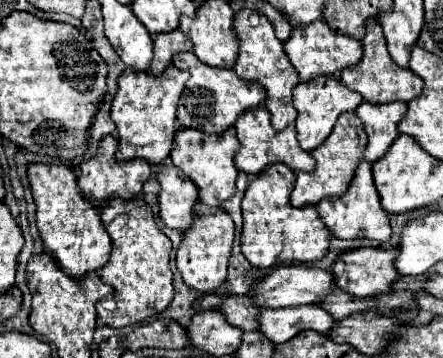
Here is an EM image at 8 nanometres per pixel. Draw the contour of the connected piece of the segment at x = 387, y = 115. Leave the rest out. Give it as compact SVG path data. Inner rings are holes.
M363 101L355 113L363 121L363 127L367 133L367 147L363 157L373 163L381 159L389 149L389 145L399 137L397 123L407 113L407 105L405 103L373 105Z

